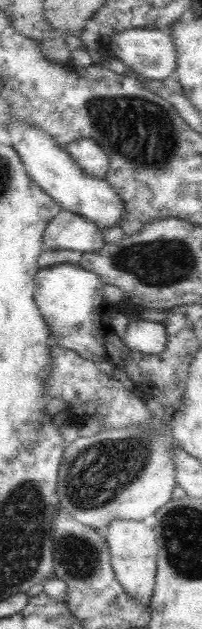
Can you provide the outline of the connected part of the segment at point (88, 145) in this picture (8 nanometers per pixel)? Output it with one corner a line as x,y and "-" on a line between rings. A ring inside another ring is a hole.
81,138
66,146
72,160
86,173
104,179
109,171
110,161
102,147
90,138

